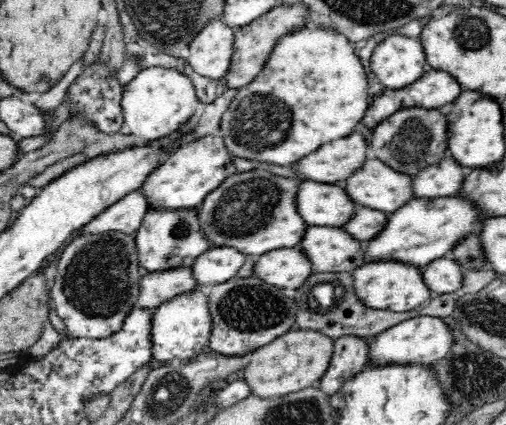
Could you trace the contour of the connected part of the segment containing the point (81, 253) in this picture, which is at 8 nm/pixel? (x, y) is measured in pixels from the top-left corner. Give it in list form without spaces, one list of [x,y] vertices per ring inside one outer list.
[[[107,230],[81,233],[60,254],[51,288],[56,314],[73,338],[110,338],[122,328],[124,320],[140,298],[140,280],[146,270],[140,266],[135,233]]]

